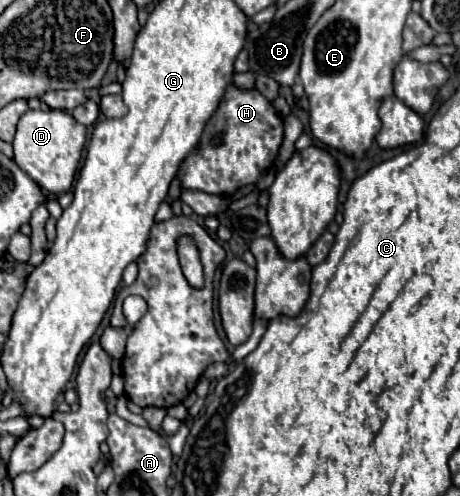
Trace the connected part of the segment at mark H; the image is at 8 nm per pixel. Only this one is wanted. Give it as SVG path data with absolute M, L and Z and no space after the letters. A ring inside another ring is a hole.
M228 84L218 110L208 120L198 146L184 158L178 170L178 182L184 188L202 190L206 194L232 196L246 184L254 184L260 174L272 166L282 144L284 126L274 106L256 90L240 90ZM222 132L222 144L212 146L210 138Z

